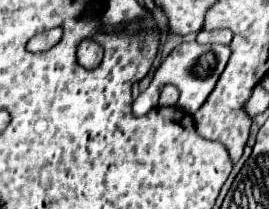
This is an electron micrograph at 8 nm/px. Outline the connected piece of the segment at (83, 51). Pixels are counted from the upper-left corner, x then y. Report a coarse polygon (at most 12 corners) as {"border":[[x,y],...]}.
{"border":[[93,40],[80,43],[77,60],[94,68],[103,58],[103,48]]}

